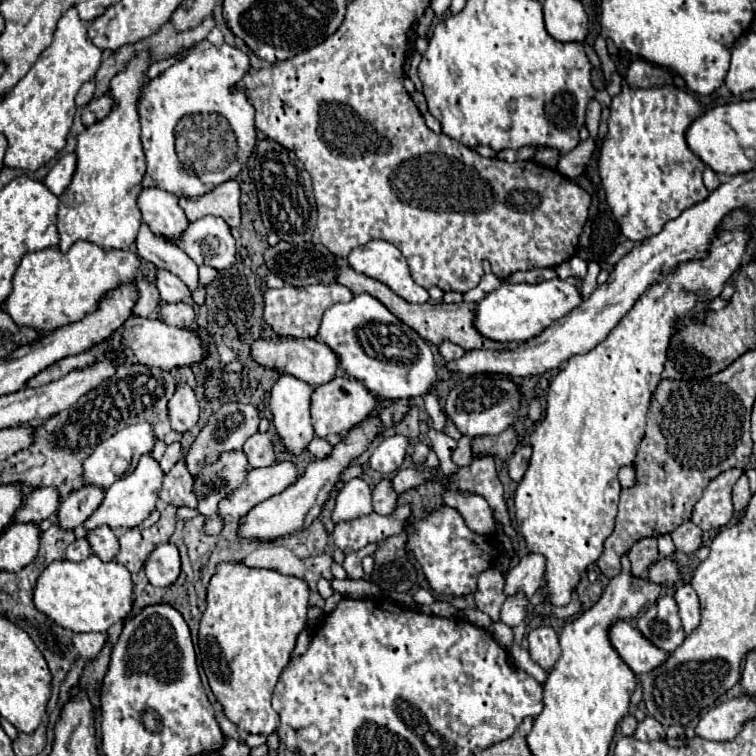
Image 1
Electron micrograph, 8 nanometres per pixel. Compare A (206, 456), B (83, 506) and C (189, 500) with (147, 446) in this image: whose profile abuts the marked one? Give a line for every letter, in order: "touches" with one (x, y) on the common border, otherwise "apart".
A: apart
B: touches (95, 485)
C: apart

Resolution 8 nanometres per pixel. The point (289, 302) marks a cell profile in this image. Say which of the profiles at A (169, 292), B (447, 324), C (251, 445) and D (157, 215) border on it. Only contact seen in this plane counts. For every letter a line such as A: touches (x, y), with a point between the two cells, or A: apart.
A: apart
B: touches (345, 286)
C: apart
D: apart

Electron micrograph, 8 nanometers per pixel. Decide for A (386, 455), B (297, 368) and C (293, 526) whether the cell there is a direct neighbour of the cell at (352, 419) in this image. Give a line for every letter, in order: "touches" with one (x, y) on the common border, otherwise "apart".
A: apart
B: touches (325, 382)
C: touches (354, 425)

